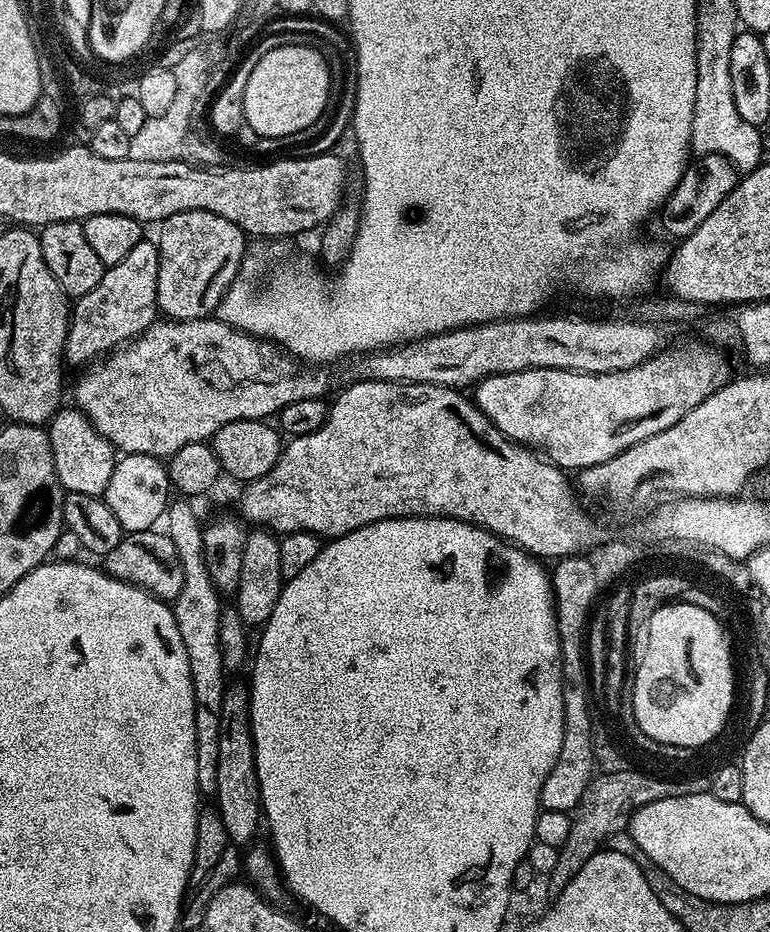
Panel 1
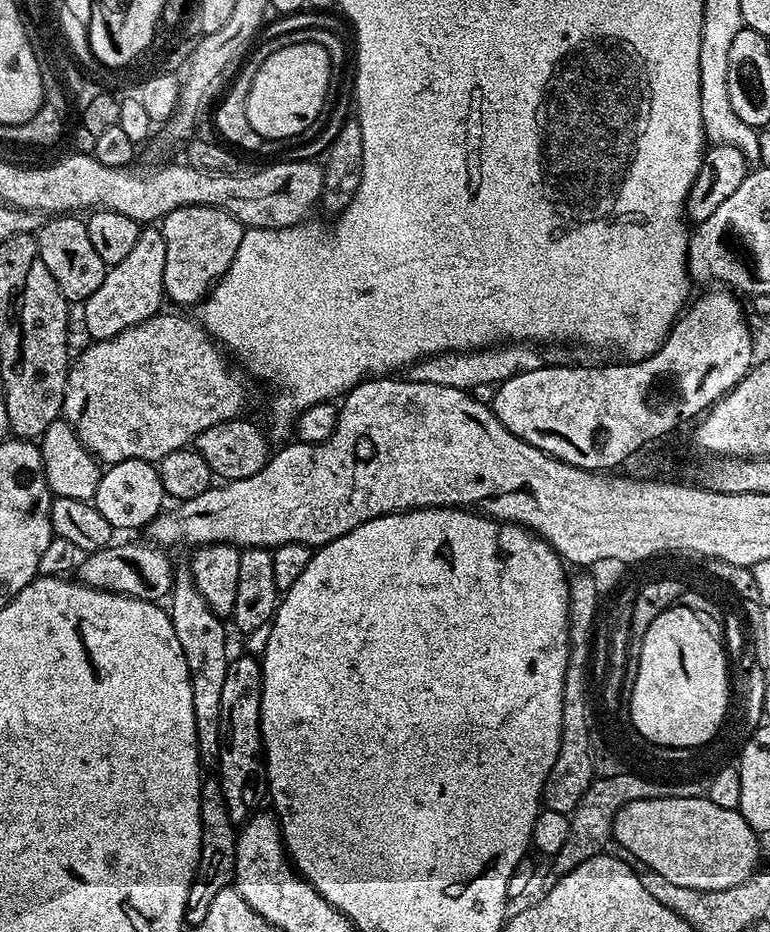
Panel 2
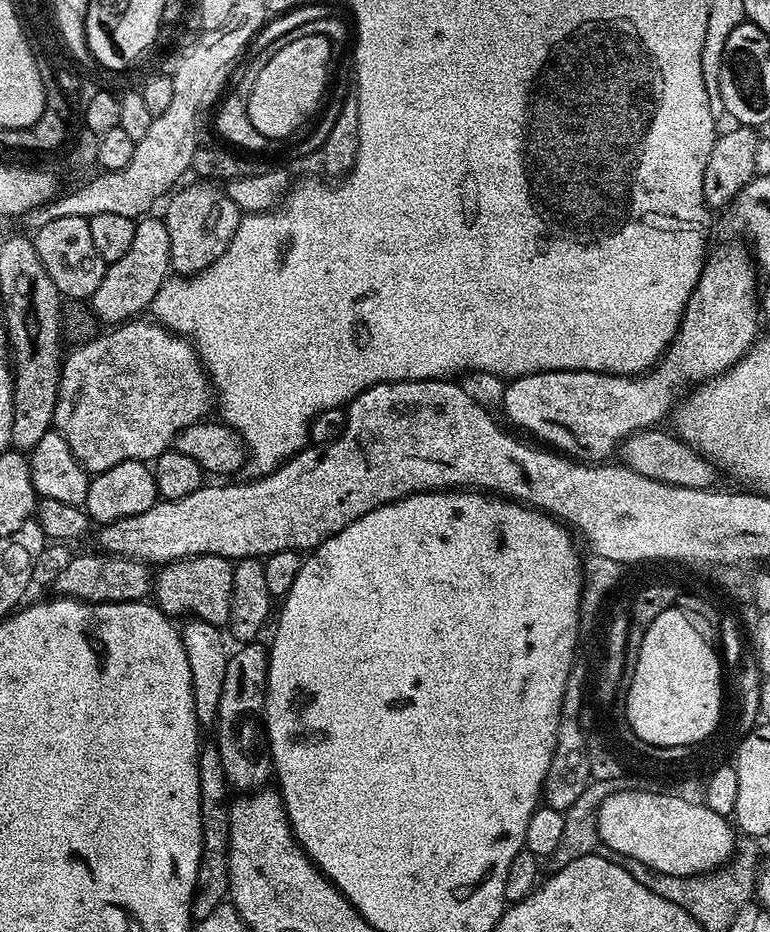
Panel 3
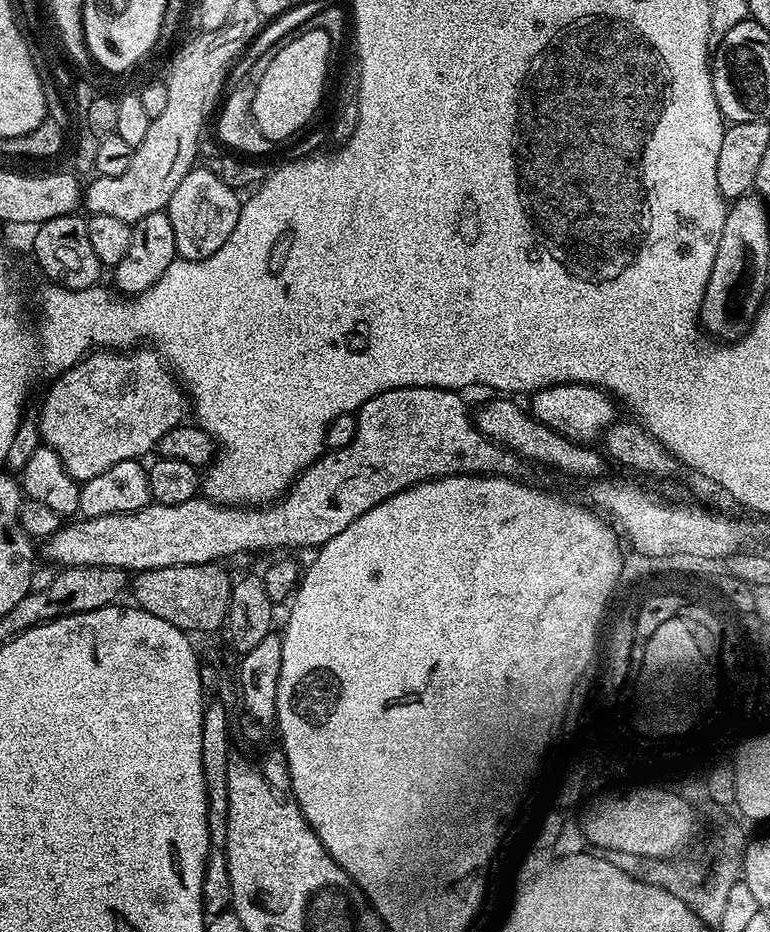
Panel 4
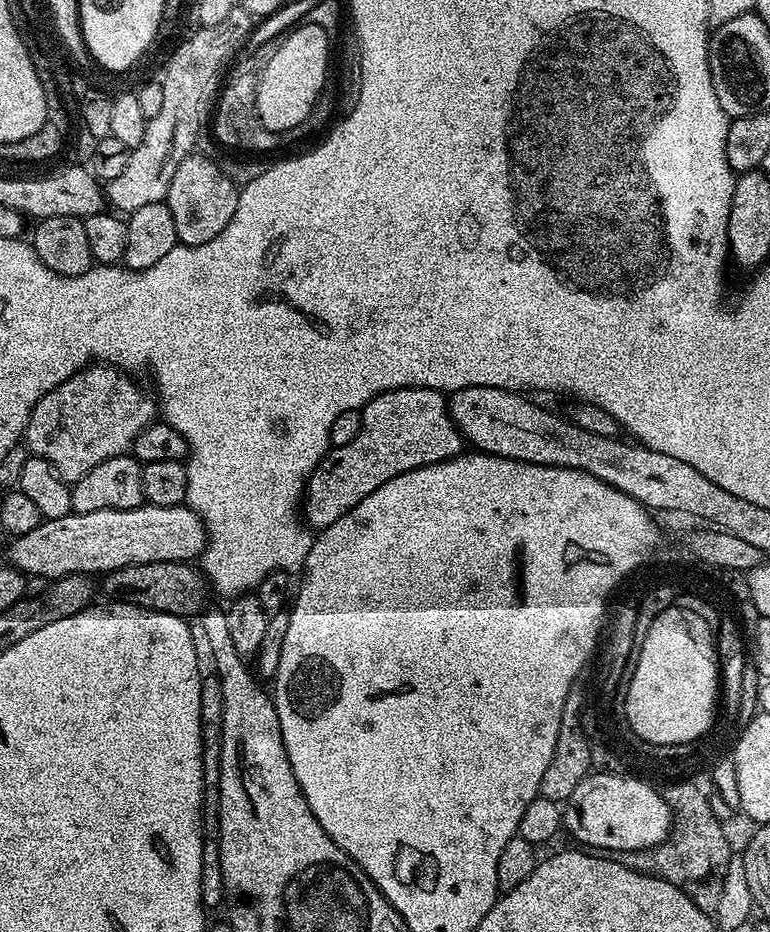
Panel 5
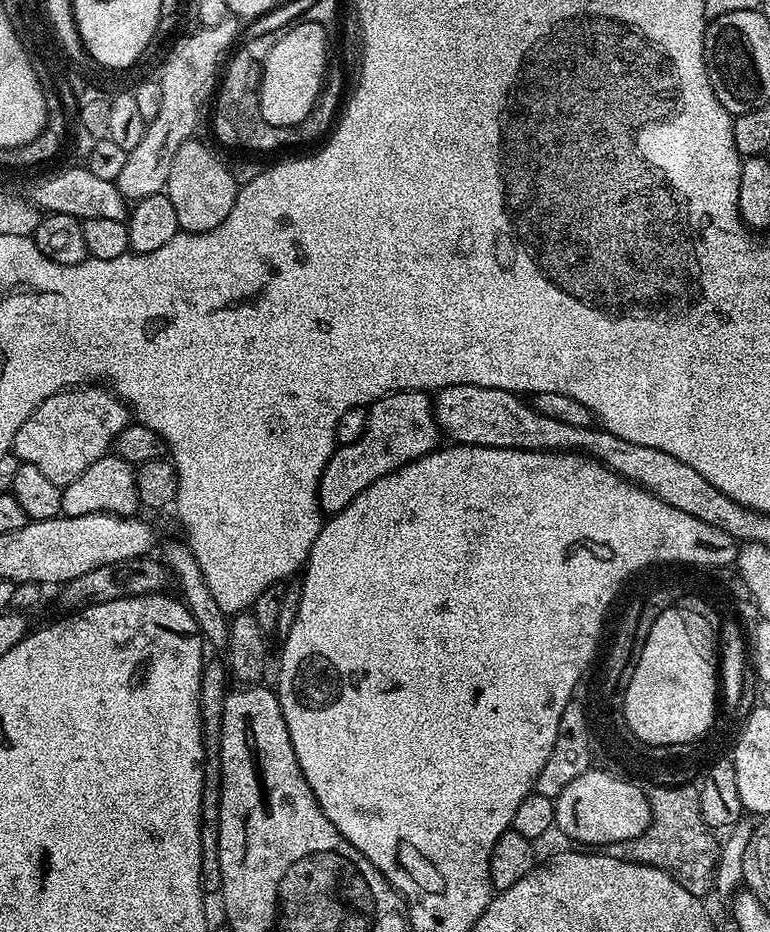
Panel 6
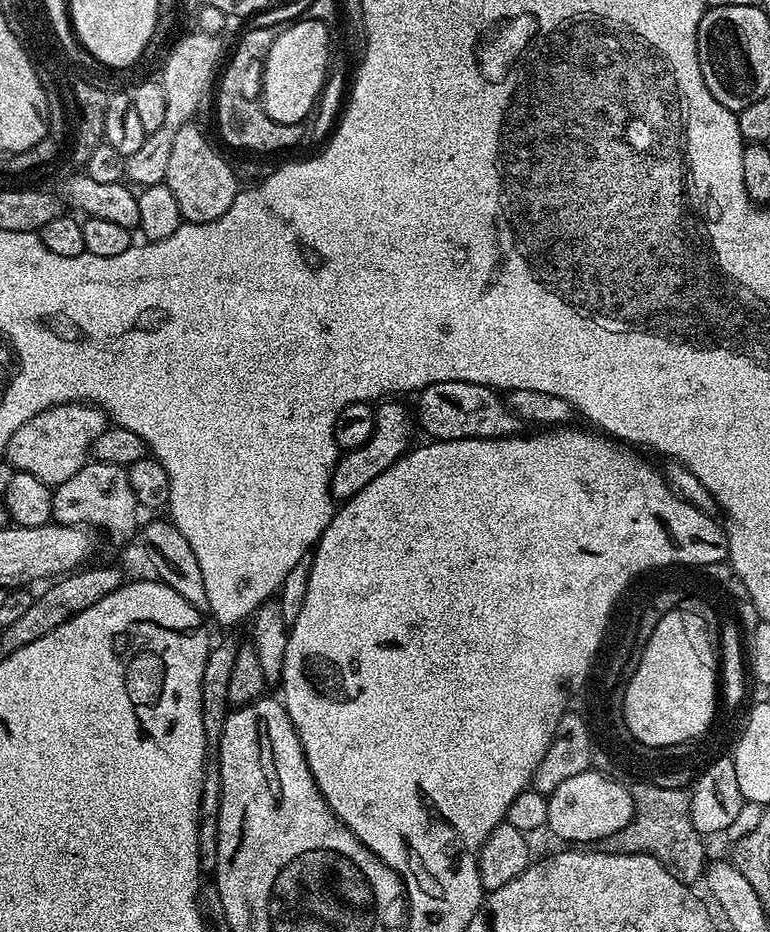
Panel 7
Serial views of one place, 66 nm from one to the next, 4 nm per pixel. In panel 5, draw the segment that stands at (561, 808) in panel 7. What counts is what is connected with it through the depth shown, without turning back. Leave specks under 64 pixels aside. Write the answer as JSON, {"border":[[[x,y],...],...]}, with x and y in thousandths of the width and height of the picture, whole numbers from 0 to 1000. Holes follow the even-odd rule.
{"border":[[[770,827],[756,839],[751,839],[751,843],[745,843],[745,852],[740,852],[740,856],[731,859],[731,887],[753,905],[749,907],[764,912],[778,912],[781,915],[787,912],[817,914],[835,910],[852,910],[868,900],[875,887],[875,877],[861,853],[847,845],[849,844],[843,838],[829,834]]]}

